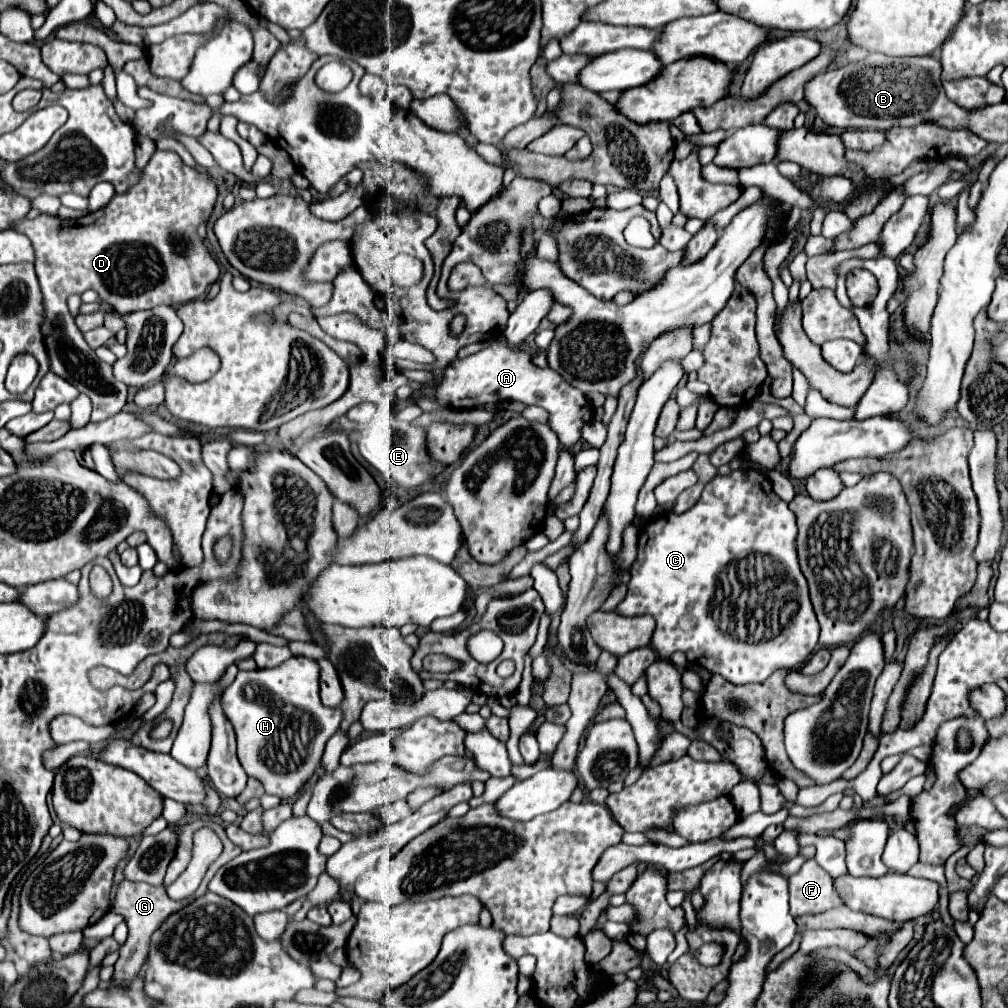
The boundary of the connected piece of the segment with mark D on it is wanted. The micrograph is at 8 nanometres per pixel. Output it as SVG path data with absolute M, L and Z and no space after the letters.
M155 150L143 170L141 182L123 194L115 194L105 208L77 220L37 216L33 220L23 218L13 226L13 230L25 234L35 248L35 272L45 300L41 332L51 370L71 382L77 378L79 390L103 394L105 402L111 402L111 416L123 410L127 386L113 380L111 364L101 362L89 348L69 314L67 296L101 288L101 294L115 302L115 310L123 314L159 304L181 306L201 298L219 278L219 266L197 234L197 228L209 222L217 194L217 182L207 172L183 164L175 152Z

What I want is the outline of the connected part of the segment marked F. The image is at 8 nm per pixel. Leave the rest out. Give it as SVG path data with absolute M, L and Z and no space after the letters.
M803 864L789 880L793 916L817 914L841 906L841 898L833 892L833 878L819 864Z

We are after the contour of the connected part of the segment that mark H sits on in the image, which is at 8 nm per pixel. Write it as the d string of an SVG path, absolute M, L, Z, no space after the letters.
M289 658L277 668L269 670L241 670L235 682L223 692L221 708L227 720L233 724L237 736L237 756L247 776L259 780L267 794L275 794L281 800L293 800L303 784L321 766L321 756L327 740L339 730L341 709L327 708L321 704L319 668L311 658Z

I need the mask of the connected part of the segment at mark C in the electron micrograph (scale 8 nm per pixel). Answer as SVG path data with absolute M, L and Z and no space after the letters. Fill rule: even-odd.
M739 468L731 476L715 476L705 484L703 494L693 508L683 514L665 512L643 524L637 542L637 558L629 570L631 580L627 582L627 594L617 604L615 612L621 616L651 614L657 622L651 636L651 646L661 658L669 658L679 650L691 664L721 674L733 684L761 682L779 668L799 668L799 664L807 662L807 658L813 654L819 640L819 628L809 600L807 580L799 570L795 538L795 514L789 510L787 502L773 492L771 480L761 470ZM741 556L747 556L745 564L739 564ZM783 564L789 568L789 576L793 578L787 576Z

